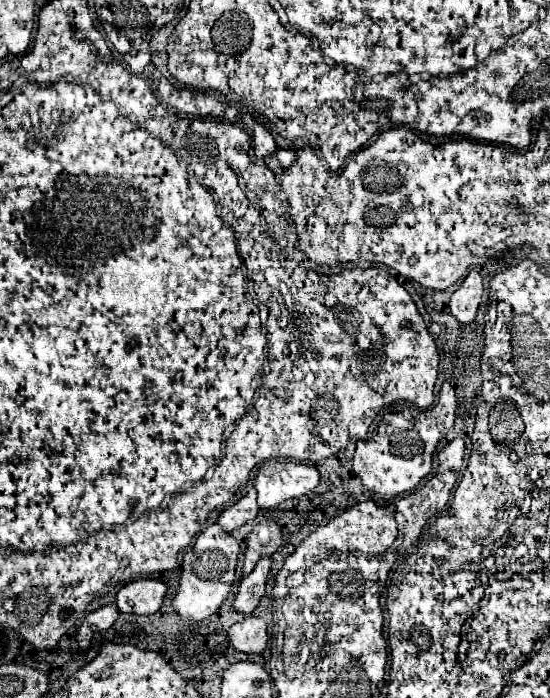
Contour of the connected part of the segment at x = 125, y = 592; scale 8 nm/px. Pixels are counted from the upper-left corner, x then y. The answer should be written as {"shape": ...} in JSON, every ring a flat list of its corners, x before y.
{"shape":[[141,578,127,586,123,586,117,594,117,606,125,614,155,614,165,596,169,586,163,580,155,578]]}

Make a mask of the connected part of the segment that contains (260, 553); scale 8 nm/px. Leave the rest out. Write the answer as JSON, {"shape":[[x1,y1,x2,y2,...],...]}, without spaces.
{"shape":[[265,520,257,524,247,540,247,550,245,550,245,562,243,562,243,576,253,572,255,564,271,556,277,548,281,546,281,528,277,526,275,520]]}

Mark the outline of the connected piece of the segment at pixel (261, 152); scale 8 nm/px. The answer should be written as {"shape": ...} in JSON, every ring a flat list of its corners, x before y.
{"shape":[[251,120,251,126,249,128,251,128,249,132,253,136,253,144,255,144,255,156,257,158,265,158,269,154,275,154,277,146,275,146,275,140,269,134,269,130,265,130,261,126,261,122,257,122,257,120]]}

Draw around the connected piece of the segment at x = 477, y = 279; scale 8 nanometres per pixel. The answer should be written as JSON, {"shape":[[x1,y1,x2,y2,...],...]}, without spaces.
{"shape":[[471,270,461,286,453,292,449,310,461,324,471,324,477,316,477,308,483,296,483,280,477,270]]}

